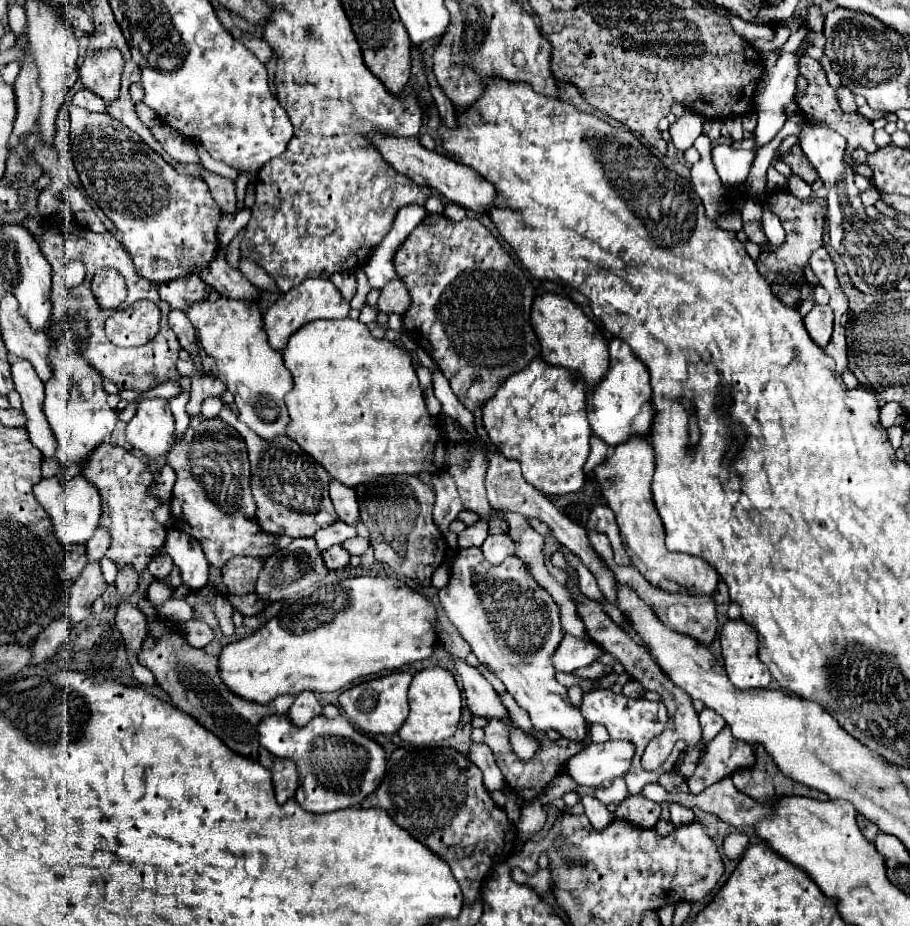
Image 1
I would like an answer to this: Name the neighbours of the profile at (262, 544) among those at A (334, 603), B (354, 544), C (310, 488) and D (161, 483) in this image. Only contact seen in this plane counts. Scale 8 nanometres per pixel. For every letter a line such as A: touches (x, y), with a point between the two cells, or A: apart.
A: apart
B: apart
C: touches (250, 475)
D: touches (175, 479)

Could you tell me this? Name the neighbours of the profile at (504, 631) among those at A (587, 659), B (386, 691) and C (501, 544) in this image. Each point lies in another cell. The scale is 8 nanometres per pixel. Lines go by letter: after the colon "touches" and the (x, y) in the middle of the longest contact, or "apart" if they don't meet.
A: touches (554, 653)
B: apart
C: touches (493, 563)

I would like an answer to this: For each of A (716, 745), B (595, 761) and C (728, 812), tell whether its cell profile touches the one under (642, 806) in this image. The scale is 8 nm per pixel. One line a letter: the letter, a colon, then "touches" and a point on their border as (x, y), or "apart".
A: apart
B: apart
C: touches (651, 799)

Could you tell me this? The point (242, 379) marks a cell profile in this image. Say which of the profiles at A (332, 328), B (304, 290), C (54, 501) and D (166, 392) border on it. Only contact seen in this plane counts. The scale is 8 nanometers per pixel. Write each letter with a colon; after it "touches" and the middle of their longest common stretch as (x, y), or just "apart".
A: touches (288, 392)
B: touches (266, 336)
C: apart
D: apart

